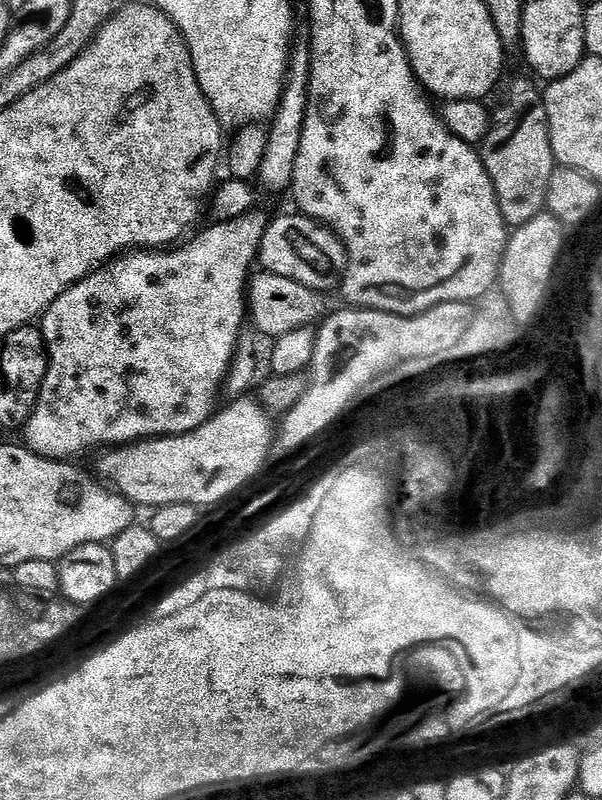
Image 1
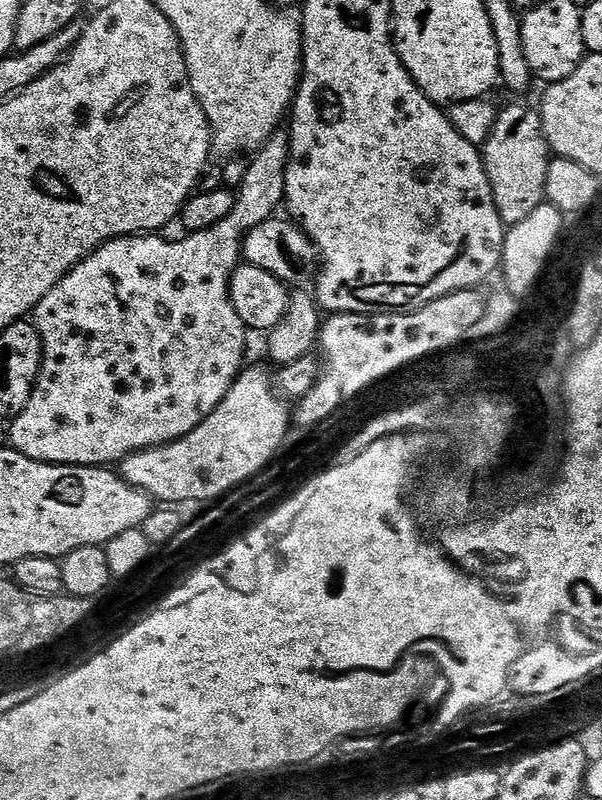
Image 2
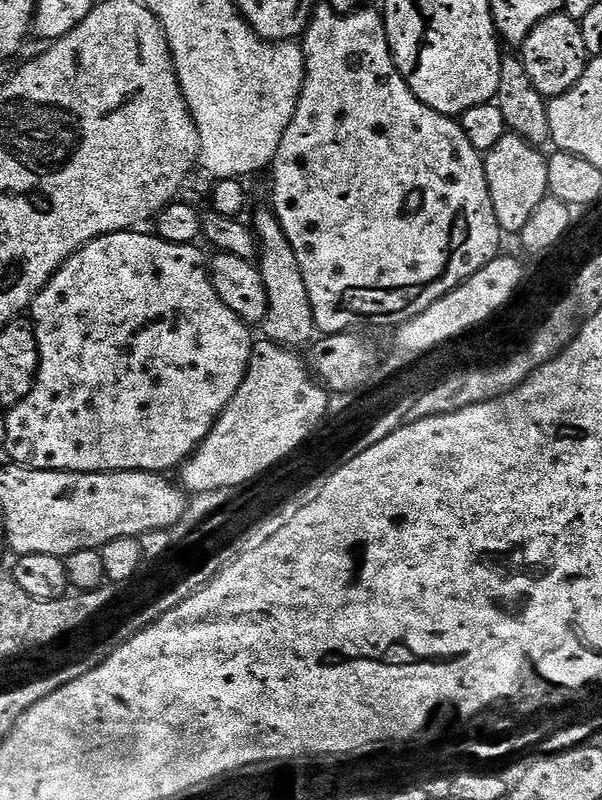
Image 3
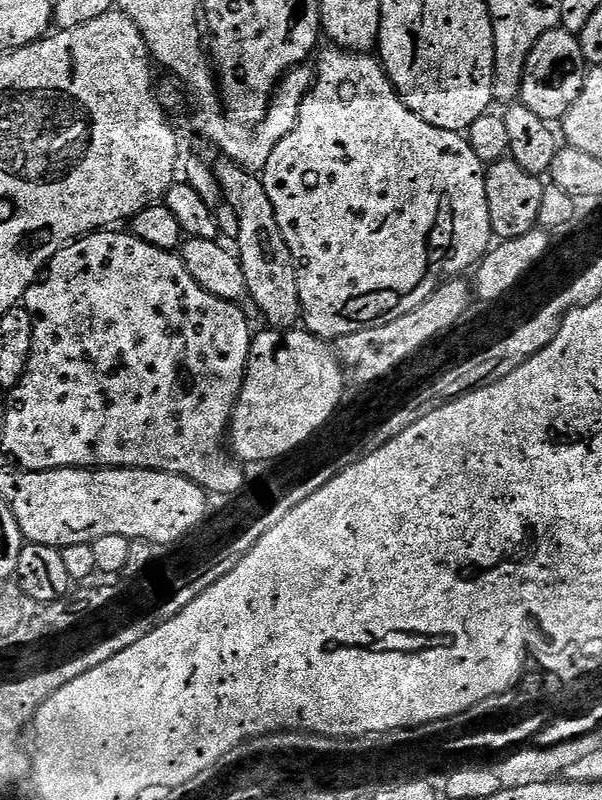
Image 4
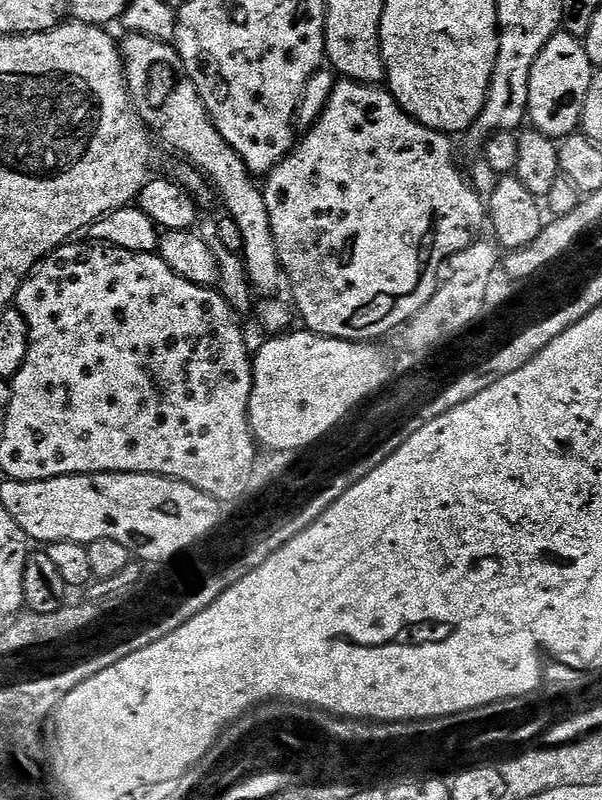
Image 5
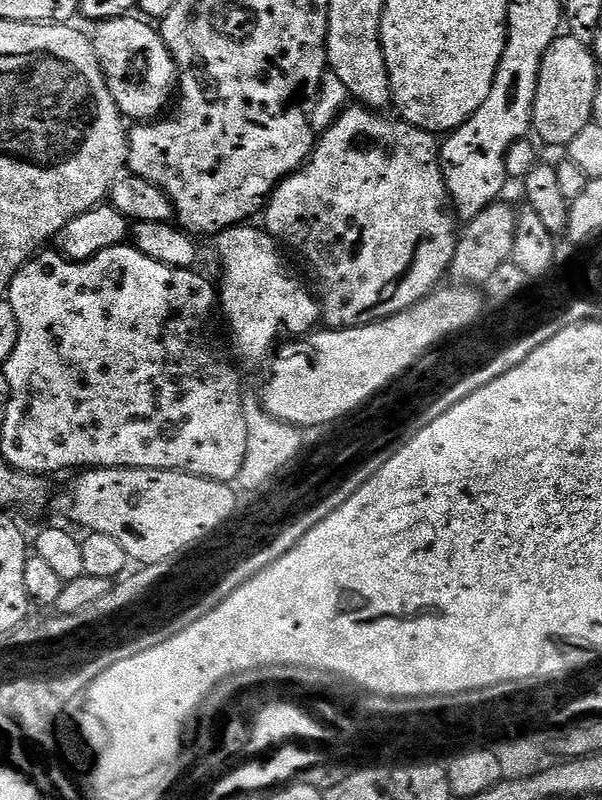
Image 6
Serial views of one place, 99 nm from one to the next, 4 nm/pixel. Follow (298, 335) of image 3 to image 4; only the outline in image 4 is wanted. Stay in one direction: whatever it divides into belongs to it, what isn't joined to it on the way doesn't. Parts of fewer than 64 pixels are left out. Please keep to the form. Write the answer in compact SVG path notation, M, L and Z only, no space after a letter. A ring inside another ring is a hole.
M227 158L215 161L216 180L220 183L220 195L223 203L234 206L234 214L238 214L238 234L234 237L234 248L240 257L242 274L246 274L246 296L256 303L256 308L269 320L276 330L292 330L301 323L300 299L298 298L298 274L294 270L294 258L290 254L290 246L286 246L286 238L282 238L282 229L278 226L278 218L274 218L274 205L266 194L263 179L257 173L249 172Z

